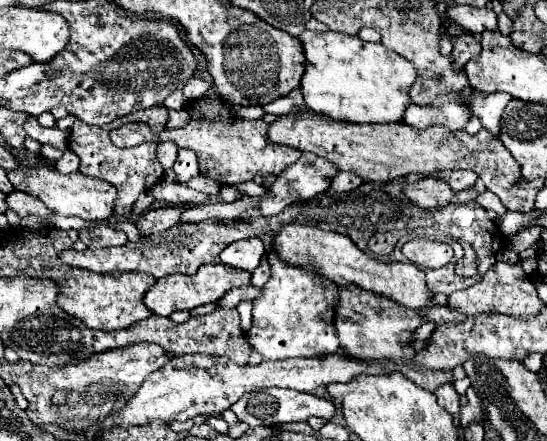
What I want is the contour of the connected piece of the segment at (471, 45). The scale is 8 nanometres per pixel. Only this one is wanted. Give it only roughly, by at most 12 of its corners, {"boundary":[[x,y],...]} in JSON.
{"boundary":[[470,33],[454,37],[450,57],[456,71],[480,53],[480,43]]}

